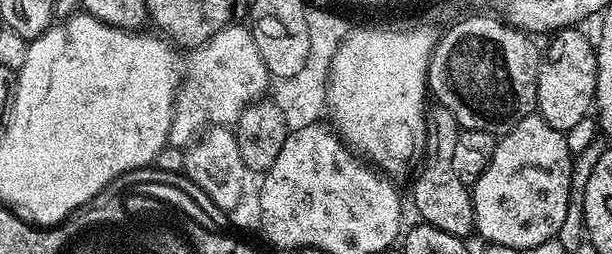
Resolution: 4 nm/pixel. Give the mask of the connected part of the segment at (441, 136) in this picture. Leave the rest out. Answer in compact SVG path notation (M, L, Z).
M436 106L433 109L427 117L430 147L423 161L424 169L412 184L412 200L416 203L416 212L423 223L434 226L438 230L446 230L446 234L468 238L468 235L473 235L476 226L472 193L469 185L460 179L452 165L454 142L458 142L461 129L457 125L454 114L448 108Z

